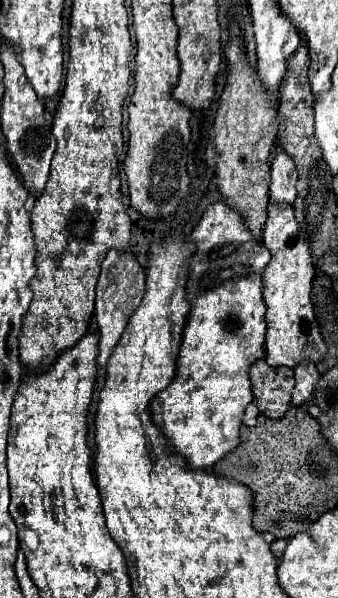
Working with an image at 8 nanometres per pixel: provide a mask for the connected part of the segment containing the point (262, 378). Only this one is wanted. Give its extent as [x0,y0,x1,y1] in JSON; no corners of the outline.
[250,359,294,419]

